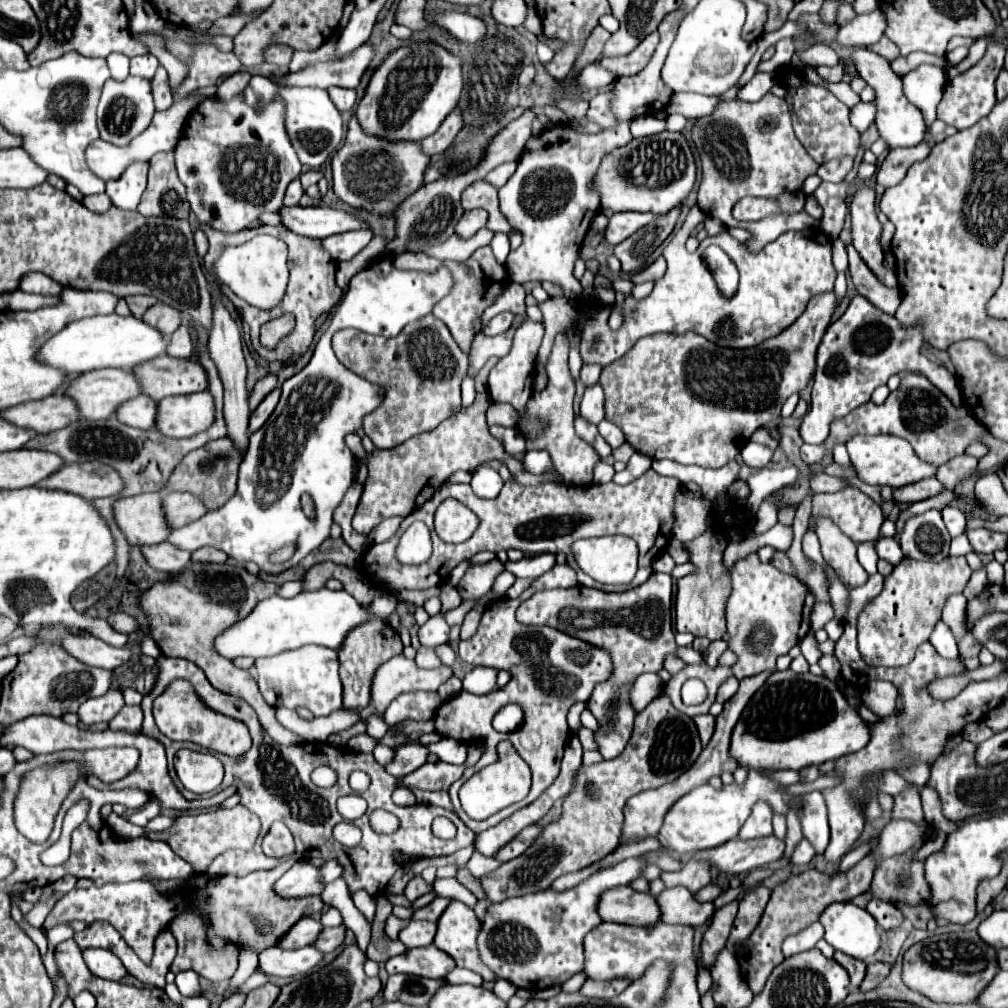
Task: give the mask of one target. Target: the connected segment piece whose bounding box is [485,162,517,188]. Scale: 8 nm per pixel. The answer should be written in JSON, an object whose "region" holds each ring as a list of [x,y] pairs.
{"region":[[[516,162],[504,163],[492,170],[485,179],[492,185],[500,188],[504,186],[512,174],[514,174],[516,166]]]}

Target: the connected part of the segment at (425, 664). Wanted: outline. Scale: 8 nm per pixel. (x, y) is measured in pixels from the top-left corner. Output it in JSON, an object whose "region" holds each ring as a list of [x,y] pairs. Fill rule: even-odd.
{"region":[[[422,646],[422,648],[418,648],[418,652],[416,652],[416,664],[418,664],[420,668],[438,668],[442,662],[440,662],[440,658],[438,658],[438,654],[436,654],[434,648]]]}

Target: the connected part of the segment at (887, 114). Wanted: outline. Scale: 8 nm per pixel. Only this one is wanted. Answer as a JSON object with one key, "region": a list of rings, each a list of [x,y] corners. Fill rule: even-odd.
{"region":[[[854,48],[850,62],[856,66],[858,74],[864,78],[866,84],[870,84],[876,90],[876,104],[878,104],[878,114],[876,114],[876,126],[880,136],[892,146],[916,146],[924,138],[924,120],[922,114],[916,106],[910,106],[902,94],[902,78],[896,76],[888,64],[886,58],[878,56],[876,52],[868,48]]]}

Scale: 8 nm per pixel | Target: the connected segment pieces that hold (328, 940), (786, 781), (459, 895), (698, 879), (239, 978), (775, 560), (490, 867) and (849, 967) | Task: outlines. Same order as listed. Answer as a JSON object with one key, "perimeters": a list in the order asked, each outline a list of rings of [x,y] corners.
{"perimeters":[[[[340,924],[336,928],[324,928],[322,932],[322,938],[318,938],[318,942],[314,946],[318,946],[320,950],[326,950],[326,952],[332,952],[336,950],[346,938],[346,926]]],[[[778,770],[778,772],[774,772],[774,778],[778,778],[778,782],[782,782],[784,786],[790,786],[790,784],[800,782],[800,772],[796,772],[796,770]]],[[[446,878],[446,880],[438,880],[438,882],[444,882],[444,896],[454,898],[454,900],[460,900],[460,902],[464,902],[470,908],[476,906],[476,902],[478,902],[476,896],[470,894],[456,878]]],[[[698,862],[684,864],[678,872],[664,872],[660,876],[668,888],[686,886],[692,894],[710,884],[710,866],[698,866]]],[[[244,950],[244,954],[240,954],[240,966],[238,966],[236,974],[232,976],[232,980],[230,980],[230,984],[228,984],[222,1000],[230,998],[234,994],[234,990],[238,986],[242,986],[256,972],[256,968],[258,968],[258,954],[252,952],[252,950]]],[[[776,552],[776,554],[772,556],[770,564],[772,564],[776,570],[784,572],[784,574],[796,576],[796,566],[794,566],[794,564],[792,564],[792,560],[786,556],[786,552]]],[[[474,852],[472,858],[470,858],[468,864],[466,864],[466,868],[468,868],[468,870],[472,872],[472,876],[476,876],[476,878],[482,878],[484,874],[494,872],[498,866],[500,866],[498,860],[494,860],[494,858],[486,858],[486,856],[482,856],[480,852]]],[[[836,952],[834,960],[838,960],[846,968],[846,972],[850,974],[850,988],[858,990],[862,980],[864,980],[864,976],[866,976],[866,964],[858,962],[856,958],[850,958],[850,956],[842,954],[842,952]]]]}

